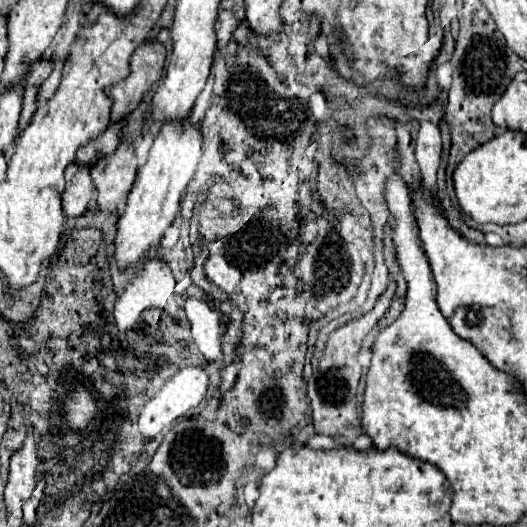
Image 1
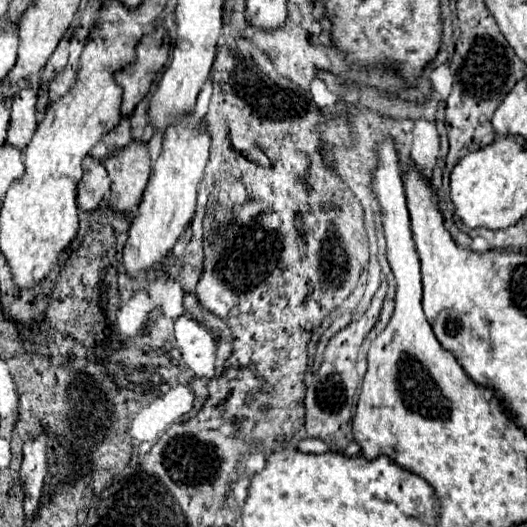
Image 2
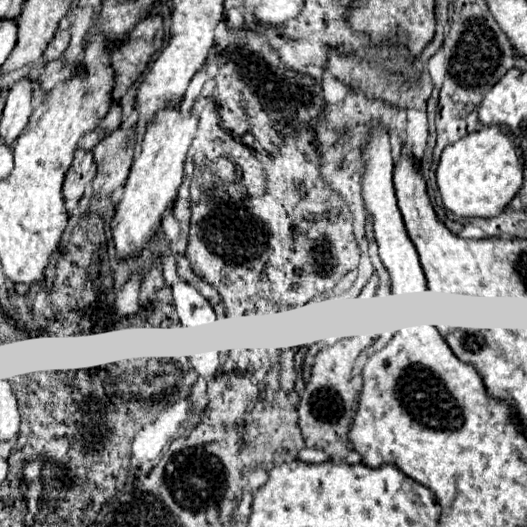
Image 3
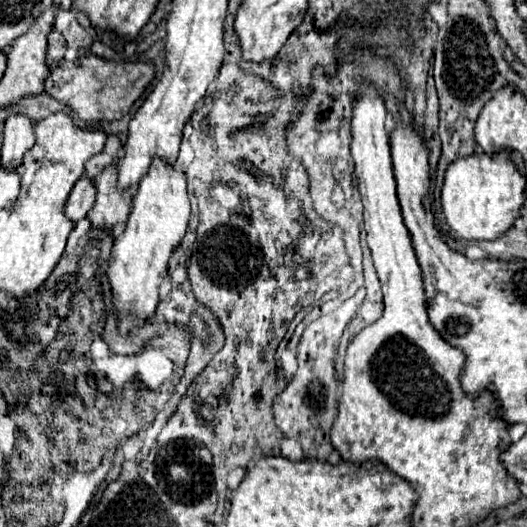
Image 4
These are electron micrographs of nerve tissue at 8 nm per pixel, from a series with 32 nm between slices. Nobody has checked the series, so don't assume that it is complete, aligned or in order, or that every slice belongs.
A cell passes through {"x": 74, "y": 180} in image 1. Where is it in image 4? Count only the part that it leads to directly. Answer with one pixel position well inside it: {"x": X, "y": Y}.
{"x": 82, "y": 200}

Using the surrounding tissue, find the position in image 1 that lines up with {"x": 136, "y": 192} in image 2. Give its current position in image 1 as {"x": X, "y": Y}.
{"x": 120, "y": 199}

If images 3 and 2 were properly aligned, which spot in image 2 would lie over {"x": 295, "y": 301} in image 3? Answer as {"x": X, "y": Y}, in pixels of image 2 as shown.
{"x": 308, "y": 319}

